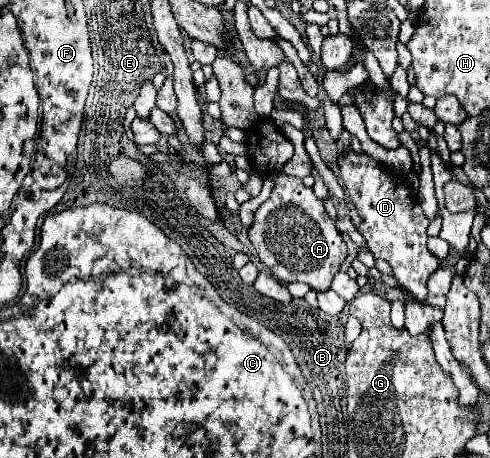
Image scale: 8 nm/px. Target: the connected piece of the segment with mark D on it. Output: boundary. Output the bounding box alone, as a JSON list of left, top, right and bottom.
[339,150,439,302]

